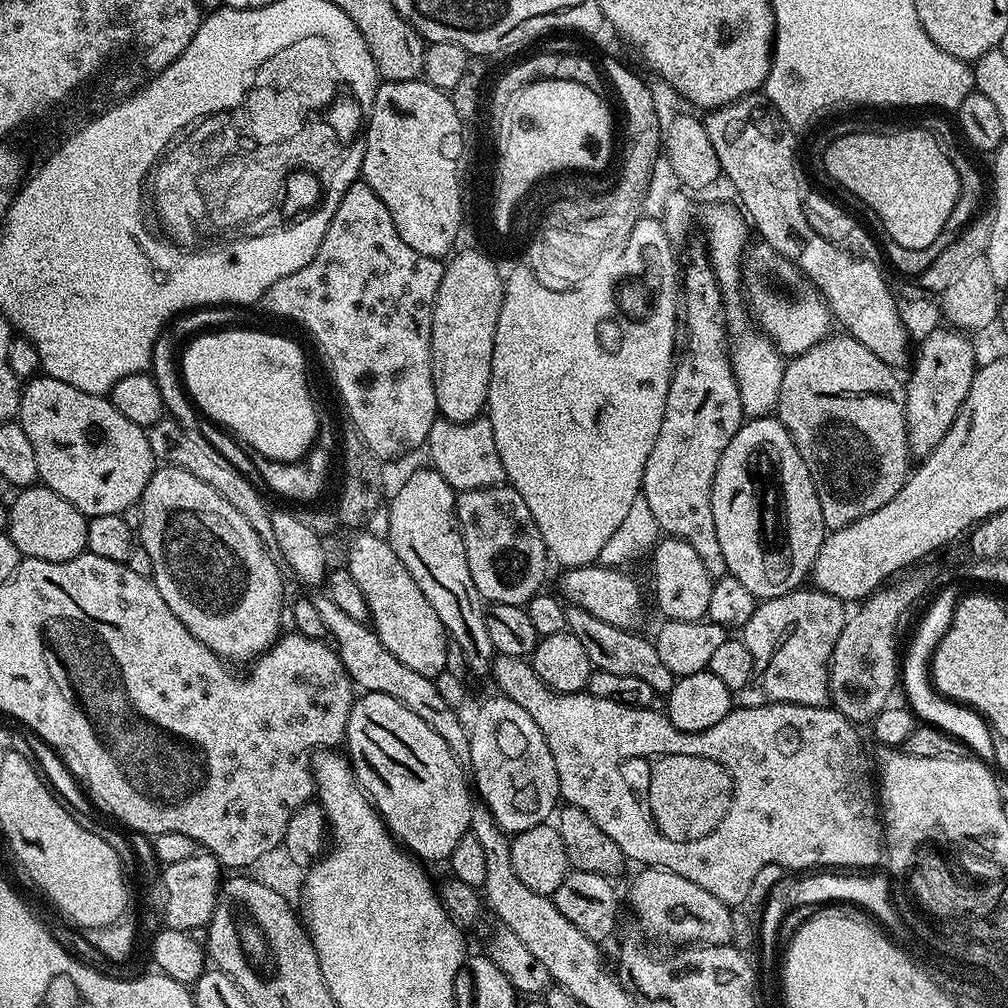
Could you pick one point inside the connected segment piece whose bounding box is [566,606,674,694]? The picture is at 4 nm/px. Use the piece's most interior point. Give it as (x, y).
(622, 651)

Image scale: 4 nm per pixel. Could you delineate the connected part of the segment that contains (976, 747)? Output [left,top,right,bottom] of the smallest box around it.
[900,636,996,764]

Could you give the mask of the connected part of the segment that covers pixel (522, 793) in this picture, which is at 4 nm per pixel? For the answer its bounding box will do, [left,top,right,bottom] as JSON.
[468,701,560,834]

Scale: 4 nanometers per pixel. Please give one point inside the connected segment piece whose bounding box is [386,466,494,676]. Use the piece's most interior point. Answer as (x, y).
(423, 529)

